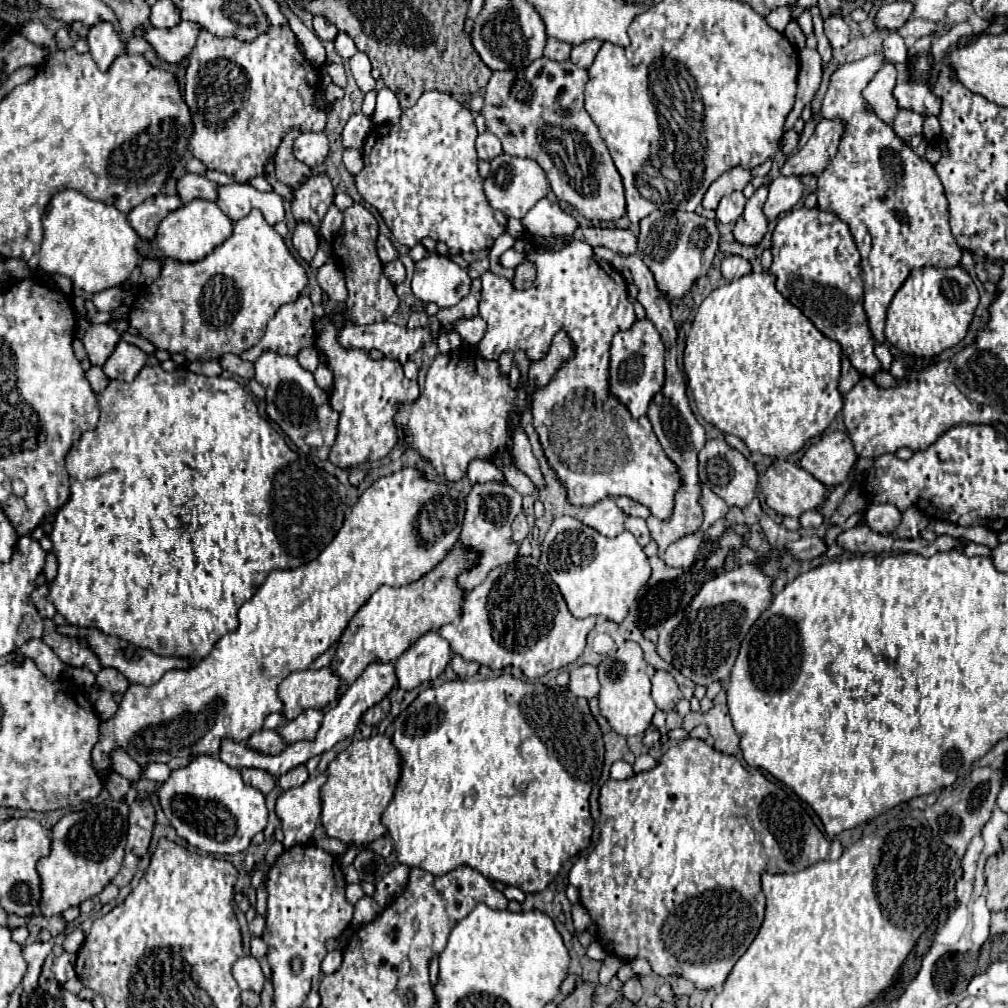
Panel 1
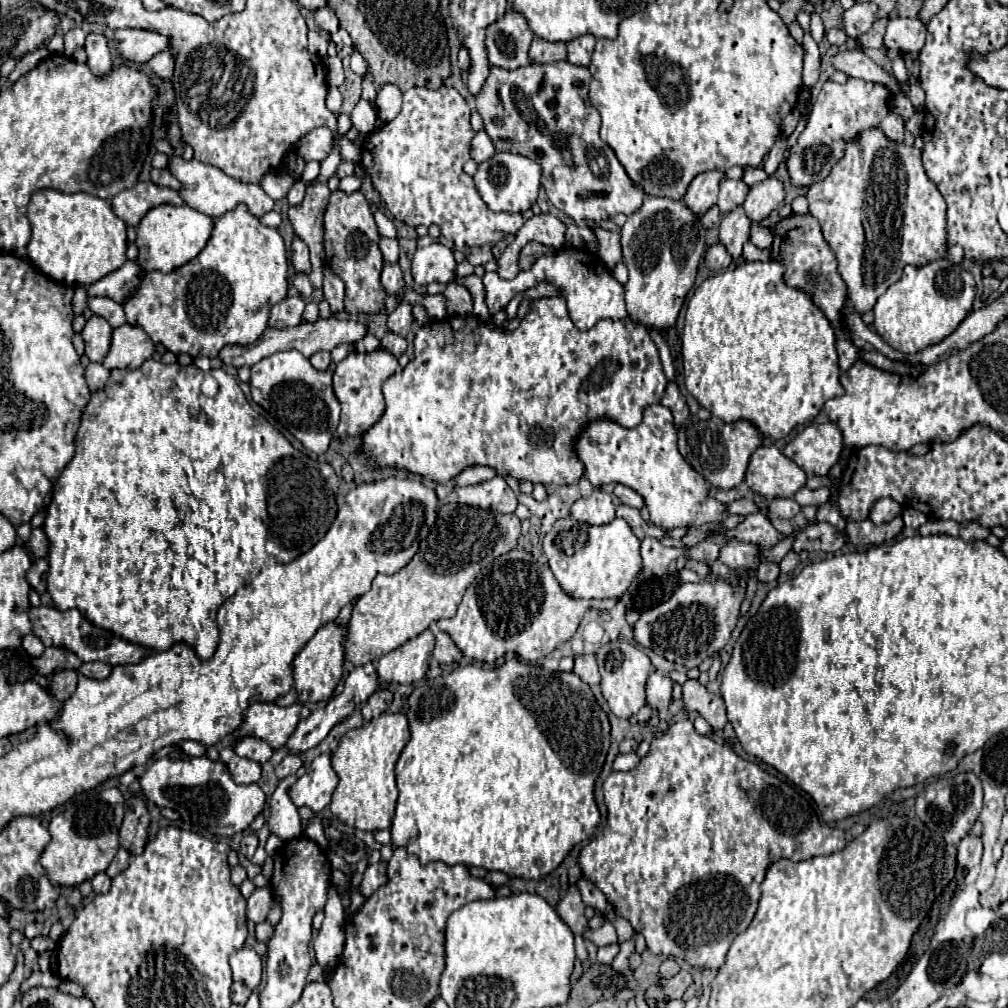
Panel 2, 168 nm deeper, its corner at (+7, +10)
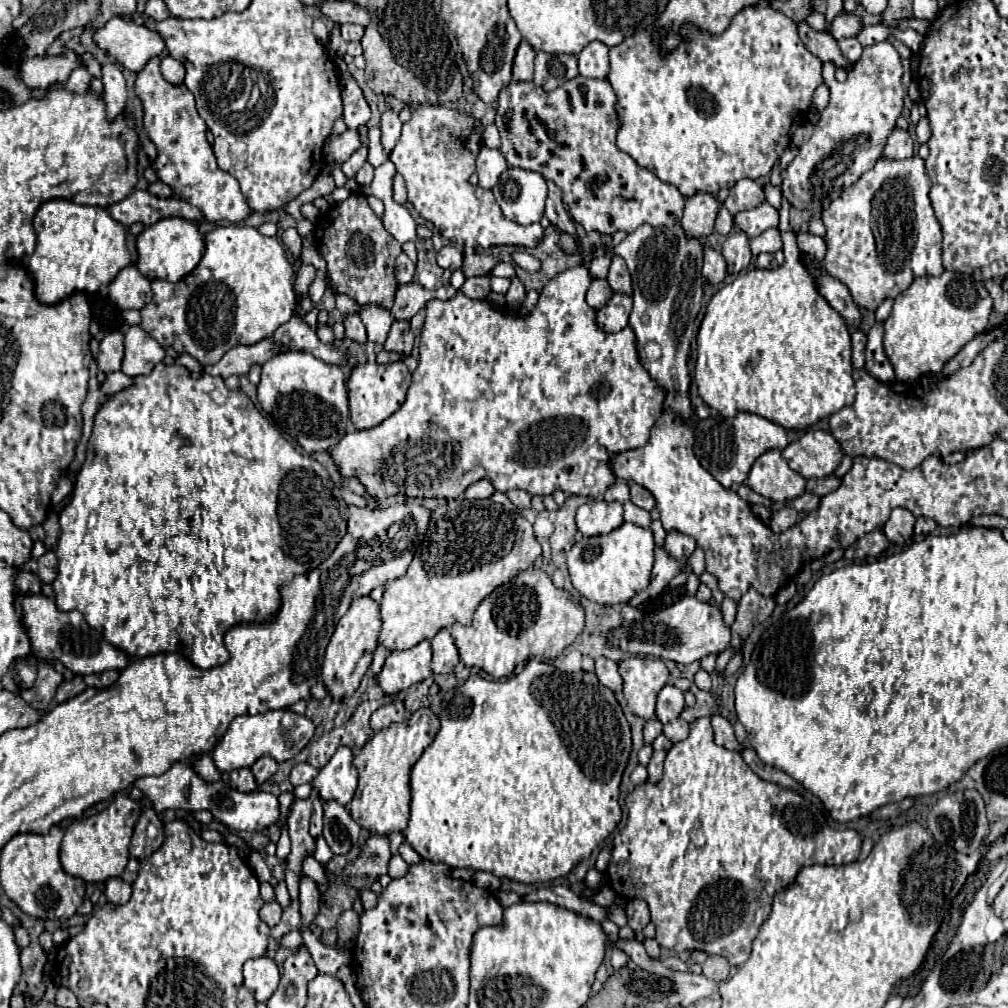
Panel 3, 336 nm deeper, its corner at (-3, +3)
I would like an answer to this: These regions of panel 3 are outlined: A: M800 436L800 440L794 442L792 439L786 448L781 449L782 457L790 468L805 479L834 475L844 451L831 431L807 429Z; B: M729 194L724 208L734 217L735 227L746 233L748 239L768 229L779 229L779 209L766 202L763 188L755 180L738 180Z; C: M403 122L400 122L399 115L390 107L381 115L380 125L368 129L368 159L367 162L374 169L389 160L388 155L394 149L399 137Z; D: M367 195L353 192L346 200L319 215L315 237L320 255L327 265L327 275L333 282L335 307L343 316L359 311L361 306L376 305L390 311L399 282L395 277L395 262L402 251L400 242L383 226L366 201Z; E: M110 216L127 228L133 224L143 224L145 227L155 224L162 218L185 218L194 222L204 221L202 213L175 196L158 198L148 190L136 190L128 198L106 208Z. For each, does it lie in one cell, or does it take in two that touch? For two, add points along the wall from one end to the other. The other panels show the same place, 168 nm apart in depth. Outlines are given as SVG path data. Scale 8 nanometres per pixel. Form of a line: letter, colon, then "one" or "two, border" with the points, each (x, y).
A: one
B: two, border (764, 198), (758, 205), (738, 211), (733, 216)
C: two, border (379, 126), (380, 142), (383, 151), (387, 155)
D: two, border (335, 292), (346, 293), (360, 306)
E: one

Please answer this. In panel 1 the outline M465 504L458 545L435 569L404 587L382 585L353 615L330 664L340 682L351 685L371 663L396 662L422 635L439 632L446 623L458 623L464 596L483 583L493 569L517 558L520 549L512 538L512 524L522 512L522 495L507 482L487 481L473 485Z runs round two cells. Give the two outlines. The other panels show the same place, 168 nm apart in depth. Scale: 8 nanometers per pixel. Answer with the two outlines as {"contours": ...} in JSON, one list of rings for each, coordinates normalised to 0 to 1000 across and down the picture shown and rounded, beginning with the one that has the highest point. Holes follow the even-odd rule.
{"contours":[[[[483,477],[471,479],[461,495],[462,507],[454,540],[458,545],[470,547],[474,551],[470,563],[457,566],[451,579],[460,591],[475,581],[492,563],[507,559],[516,549],[515,540],[508,534],[508,520],[518,508],[518,491],[503,478]]],[[[454,540],[416,576],[401,582],[379,580],[350,610],[335,634],[327,659],[329,668],[336,672],[337,677],[348,680],[368,658],[393,657],[419,630],[436,627],[442,618],[454,618],[460,590],[451,579],[451,573],[457,566],[470,563],[473,554],[470,547],[458,545]]]]}

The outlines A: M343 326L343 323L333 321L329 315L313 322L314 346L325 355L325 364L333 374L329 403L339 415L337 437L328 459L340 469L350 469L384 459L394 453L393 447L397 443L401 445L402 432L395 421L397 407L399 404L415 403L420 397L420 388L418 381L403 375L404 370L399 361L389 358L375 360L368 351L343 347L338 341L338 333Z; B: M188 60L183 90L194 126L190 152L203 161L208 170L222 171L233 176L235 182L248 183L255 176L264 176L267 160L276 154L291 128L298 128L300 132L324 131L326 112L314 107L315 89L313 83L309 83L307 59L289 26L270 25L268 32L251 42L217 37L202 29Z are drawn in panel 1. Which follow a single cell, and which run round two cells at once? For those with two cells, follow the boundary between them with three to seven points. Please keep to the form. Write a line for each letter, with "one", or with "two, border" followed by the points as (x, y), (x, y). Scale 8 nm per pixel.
A: one
B: one

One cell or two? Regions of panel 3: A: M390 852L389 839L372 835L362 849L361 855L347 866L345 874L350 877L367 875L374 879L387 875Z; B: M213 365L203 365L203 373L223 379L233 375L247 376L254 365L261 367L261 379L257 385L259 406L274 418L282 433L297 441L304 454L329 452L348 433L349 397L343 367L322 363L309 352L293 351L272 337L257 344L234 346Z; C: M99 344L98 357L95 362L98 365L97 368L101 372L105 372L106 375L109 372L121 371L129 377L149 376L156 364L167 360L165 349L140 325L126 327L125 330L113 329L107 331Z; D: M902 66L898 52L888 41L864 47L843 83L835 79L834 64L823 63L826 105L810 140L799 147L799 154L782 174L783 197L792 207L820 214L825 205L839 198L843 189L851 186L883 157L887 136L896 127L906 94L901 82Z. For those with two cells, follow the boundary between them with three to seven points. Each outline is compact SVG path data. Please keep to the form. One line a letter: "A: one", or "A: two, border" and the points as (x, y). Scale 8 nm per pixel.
A: one
B: two, border (291, 350), (278, 353), (260, 366)
C: two, border (124, 330), (124, 350), (121, 370)
D: one

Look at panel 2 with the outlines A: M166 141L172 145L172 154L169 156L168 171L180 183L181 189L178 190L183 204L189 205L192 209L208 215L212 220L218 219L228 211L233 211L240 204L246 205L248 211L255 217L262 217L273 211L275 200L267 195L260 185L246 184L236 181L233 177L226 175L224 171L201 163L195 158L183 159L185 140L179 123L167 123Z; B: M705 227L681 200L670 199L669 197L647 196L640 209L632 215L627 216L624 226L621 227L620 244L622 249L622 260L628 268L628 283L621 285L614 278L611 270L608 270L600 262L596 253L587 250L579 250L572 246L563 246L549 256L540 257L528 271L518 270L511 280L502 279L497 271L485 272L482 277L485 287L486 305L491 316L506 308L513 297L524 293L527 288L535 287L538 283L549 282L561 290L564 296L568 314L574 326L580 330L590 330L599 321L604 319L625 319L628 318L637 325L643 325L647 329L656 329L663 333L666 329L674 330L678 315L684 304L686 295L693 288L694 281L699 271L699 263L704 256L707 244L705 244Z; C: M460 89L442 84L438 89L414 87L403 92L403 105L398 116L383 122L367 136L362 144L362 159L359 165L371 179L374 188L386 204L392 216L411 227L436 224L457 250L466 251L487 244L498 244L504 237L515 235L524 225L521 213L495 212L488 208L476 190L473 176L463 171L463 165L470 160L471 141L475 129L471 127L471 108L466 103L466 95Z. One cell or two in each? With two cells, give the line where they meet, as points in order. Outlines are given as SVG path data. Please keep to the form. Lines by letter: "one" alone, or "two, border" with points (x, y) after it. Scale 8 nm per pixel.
A: one
B: two, border (623, 285), (623, 302), (627, 317)
C: one

